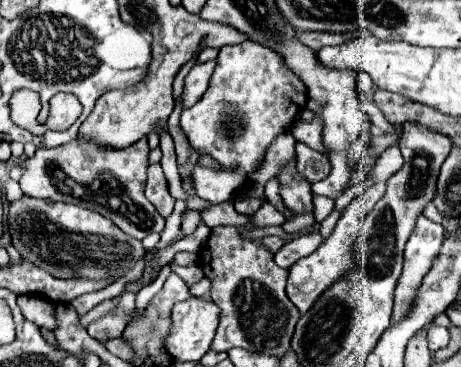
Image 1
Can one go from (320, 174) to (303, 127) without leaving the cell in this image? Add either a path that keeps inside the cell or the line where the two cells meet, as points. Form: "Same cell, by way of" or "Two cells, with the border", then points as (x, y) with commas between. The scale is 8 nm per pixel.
Two cells, with the border (297, 141), (303, 142), (304, 144), (310, 146), (310, 148), (313, 148), (314, 150), (317, 150), (318, 152), (327, 155)

